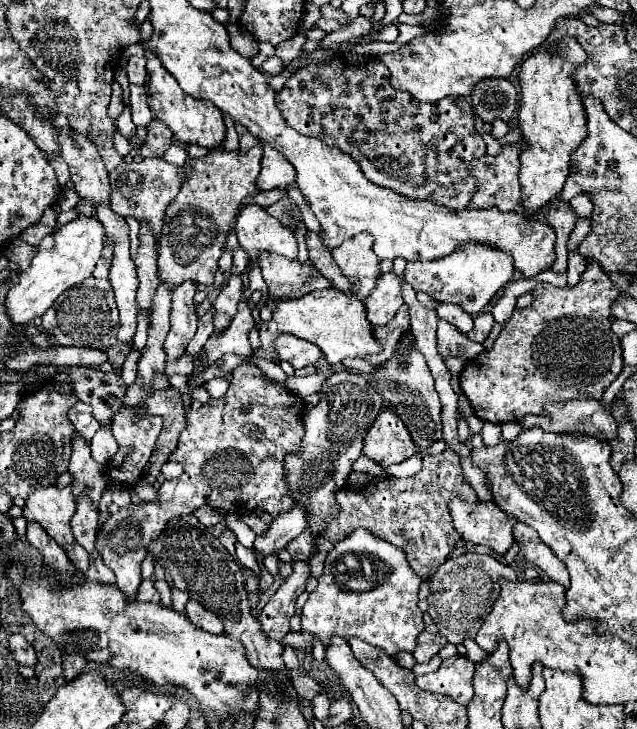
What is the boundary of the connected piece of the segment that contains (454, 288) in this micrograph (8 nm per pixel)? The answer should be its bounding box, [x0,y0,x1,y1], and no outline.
[404,242,514,316]

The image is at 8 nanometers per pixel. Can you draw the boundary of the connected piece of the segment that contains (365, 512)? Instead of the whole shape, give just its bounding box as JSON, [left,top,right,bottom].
[322,450,470,580]

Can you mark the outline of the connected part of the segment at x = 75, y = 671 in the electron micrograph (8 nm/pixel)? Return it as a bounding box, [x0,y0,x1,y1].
[62,652,88,682]

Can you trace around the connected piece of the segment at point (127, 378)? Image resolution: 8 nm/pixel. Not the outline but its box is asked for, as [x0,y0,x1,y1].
[120,350,138,386]

